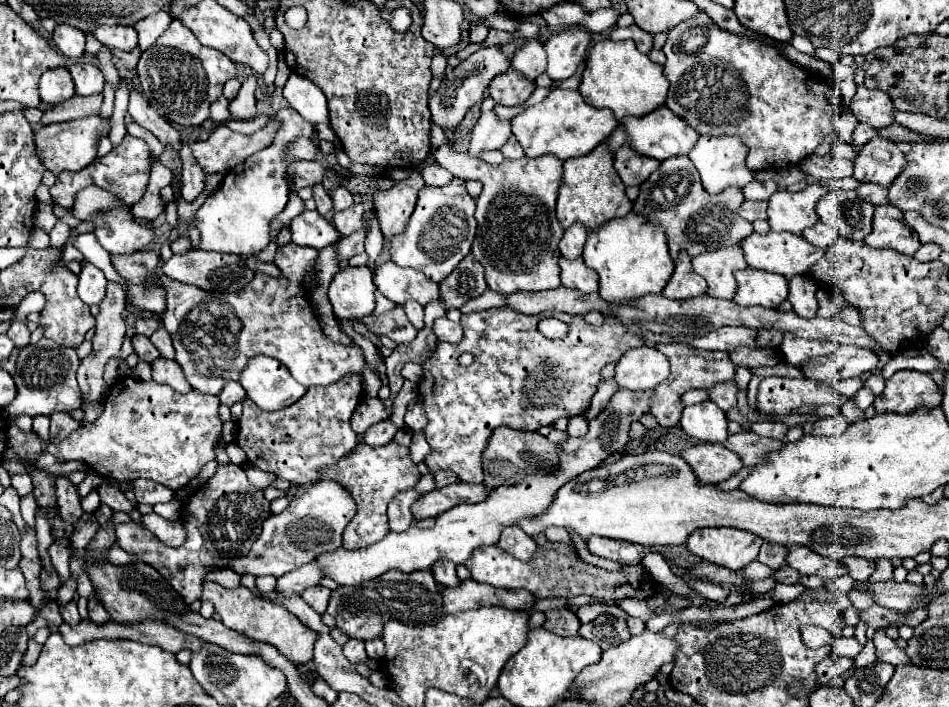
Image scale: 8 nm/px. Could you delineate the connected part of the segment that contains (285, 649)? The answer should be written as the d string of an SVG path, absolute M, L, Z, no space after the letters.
M205 583L201 599L209 599L215 605L217 617L229 629L235 629L235 631L239 631L239 633L243 633L255 641L263 641L263 643L277 647L277 651L283 657L287 657L291 663L303 665L303 663L313 659L313 643L317 641L317 633L313 633L309 627L305 627L301 621L297 621L297 617L289 615L287 609L281 609L281 605L257 597L247 587L225 589L217 583Z

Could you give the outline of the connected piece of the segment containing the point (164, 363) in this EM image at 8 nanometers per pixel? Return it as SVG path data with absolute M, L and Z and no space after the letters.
M159 357L157 361L151 363L151 369L153 369L153 381L171 385L177 393L191 391L191 385L185 381L185 375L181 373L181 367L177 365L177 361L169 361L165 357Z

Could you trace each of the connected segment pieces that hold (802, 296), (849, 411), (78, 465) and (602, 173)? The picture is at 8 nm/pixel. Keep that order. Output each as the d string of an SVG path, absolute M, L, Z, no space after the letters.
M797 275L789 279L789 301L793 311L805 319L817 315L817 299L815 299L815 281L807 275Z
M847 399L843 405L841 405L841 413L843 413L843 417L849 421L849 423L855 423L855 421L861 421L863 417L865 417L865 413L861 411L861 409L857 409L857 407L853 407L853 403L851 403L851 399Z
M44 453L40 457L39 461L37 461L37 467L54 475L66 475L85 468L84 464L79 461L58 463L55 457L50 453Z
M607 143L597 145L589 155L569 159L563 163L563 181L559 185L557 197L557 219L563 227L569 227L575 221L581 221L587 229L607 223L615 217L625 217L633 203L625 195L625 185L619 173L613 167L613 153L609 151Z

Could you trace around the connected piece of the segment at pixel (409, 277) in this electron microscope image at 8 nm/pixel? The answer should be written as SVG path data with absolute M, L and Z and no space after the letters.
M393 261L377 267L375 285L387 299L397 305L403 305L409 300L427 305L439 299L439 285L429 281L421 271L399 267Z

